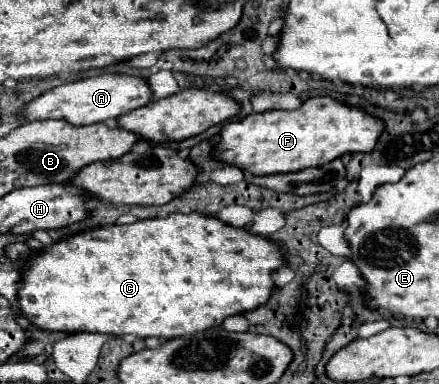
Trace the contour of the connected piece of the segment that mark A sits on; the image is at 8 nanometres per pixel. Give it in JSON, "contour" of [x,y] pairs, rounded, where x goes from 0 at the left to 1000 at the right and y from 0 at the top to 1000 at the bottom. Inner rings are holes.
{"contour":[[[228,193],[196,208],[173,208],[164,219],[146,219],[118,229],[87,250],[82,260],[64,266],[55,281],[59,313],[109,313],[109,307],[141,307],[169,328],[196,328],[219,318],[260,318],[264,307],[323,281],[328,271],[346,266],[346,229],[333,203],[296,198],[296,193]]]}

